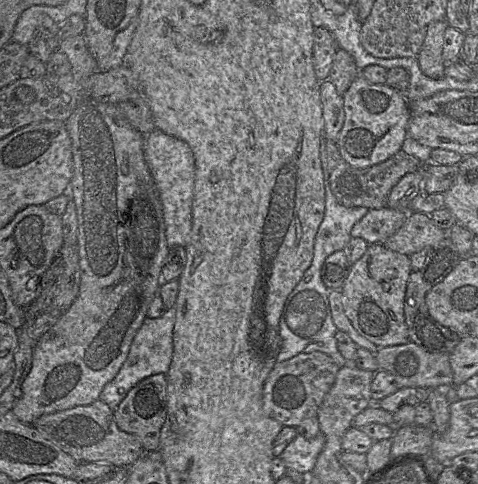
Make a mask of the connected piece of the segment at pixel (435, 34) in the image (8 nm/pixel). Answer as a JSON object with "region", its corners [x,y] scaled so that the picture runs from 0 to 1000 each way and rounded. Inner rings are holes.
{"region":[[[935,41],[902,45],[891,62],[891,74],[872,116],[881,147],[904,163],[931,157],[935,130],[925,118],[929,66],[939,54]]]}

